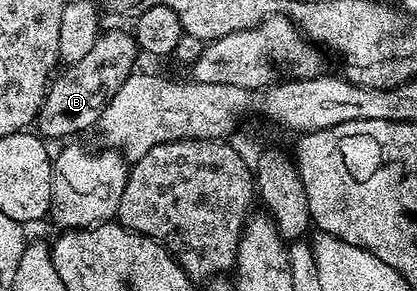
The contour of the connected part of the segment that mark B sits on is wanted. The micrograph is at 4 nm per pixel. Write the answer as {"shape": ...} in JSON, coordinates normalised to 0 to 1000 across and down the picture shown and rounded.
{"shape":[[[281,100],[264,113],[245,110],[228,134],[228,162],[218,162],[204,199],[189,203],[189,216],[149,234],[125,268],[108,340],[98,351],[96,454],[110,474],[165,471],[173,457],[194,457],[201,443],[218,440],[221,430],[225,440],[266,354],[276,313],[285,313],[285,299],[295,299],[300,275],[324,247],[326,223],[319,220],[329,196],[333,199],[333,172],[317,110],[288,113]]]}

